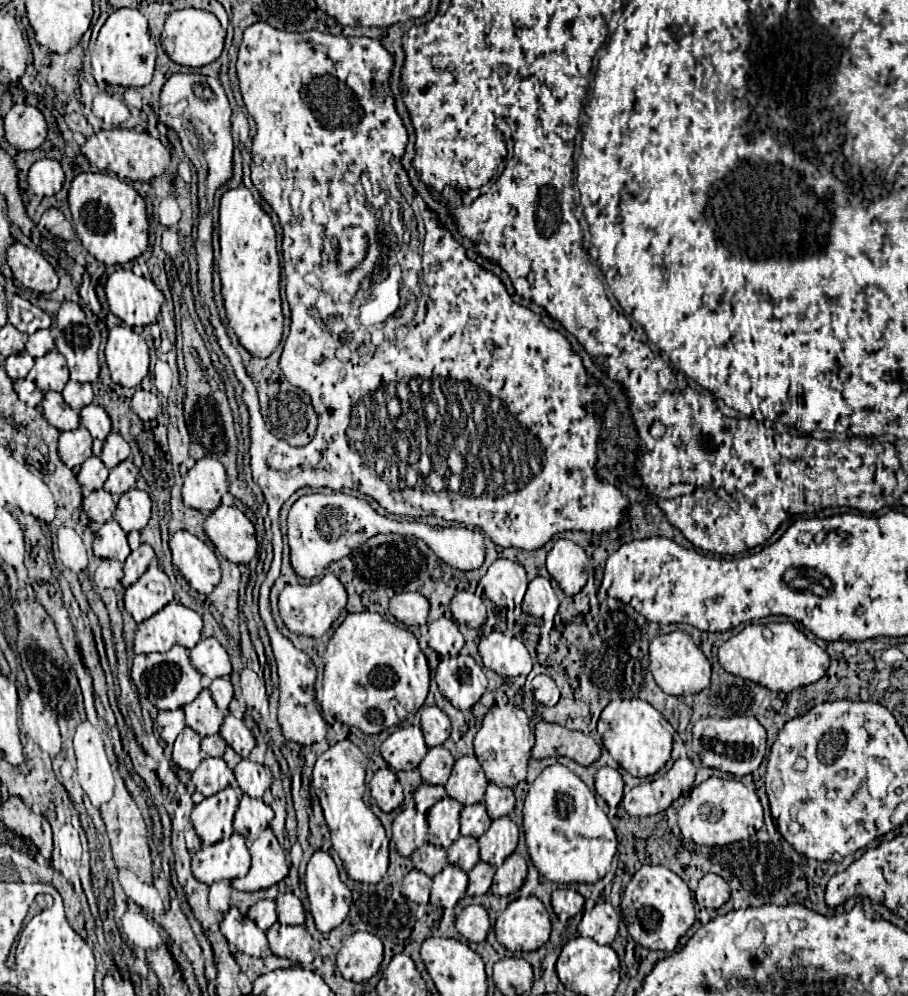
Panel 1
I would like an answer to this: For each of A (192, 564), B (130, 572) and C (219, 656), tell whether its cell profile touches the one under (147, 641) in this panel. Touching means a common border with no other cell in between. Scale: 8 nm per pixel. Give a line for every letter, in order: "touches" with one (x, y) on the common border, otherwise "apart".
A: apart
B: apart
C: touches (196, 643)

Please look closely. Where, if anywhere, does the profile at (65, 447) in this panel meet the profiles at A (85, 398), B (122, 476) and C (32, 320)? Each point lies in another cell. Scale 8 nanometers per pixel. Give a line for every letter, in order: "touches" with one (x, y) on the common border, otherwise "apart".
A: apart
B: apart
C: apart

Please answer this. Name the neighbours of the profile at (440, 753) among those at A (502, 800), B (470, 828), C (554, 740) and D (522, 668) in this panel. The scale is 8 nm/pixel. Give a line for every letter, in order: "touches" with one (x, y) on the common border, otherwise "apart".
A: apart
B: apart
C: apart
D: apart

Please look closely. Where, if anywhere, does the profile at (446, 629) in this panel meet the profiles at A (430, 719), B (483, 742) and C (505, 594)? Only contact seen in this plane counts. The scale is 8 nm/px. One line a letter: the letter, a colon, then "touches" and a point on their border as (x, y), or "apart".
A: apart
B: apart
C: apart

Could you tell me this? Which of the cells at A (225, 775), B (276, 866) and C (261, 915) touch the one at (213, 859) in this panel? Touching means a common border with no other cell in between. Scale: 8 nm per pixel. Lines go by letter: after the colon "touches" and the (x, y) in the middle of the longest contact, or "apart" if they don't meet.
A: apart
B: touches (249, 866)
C: apart

